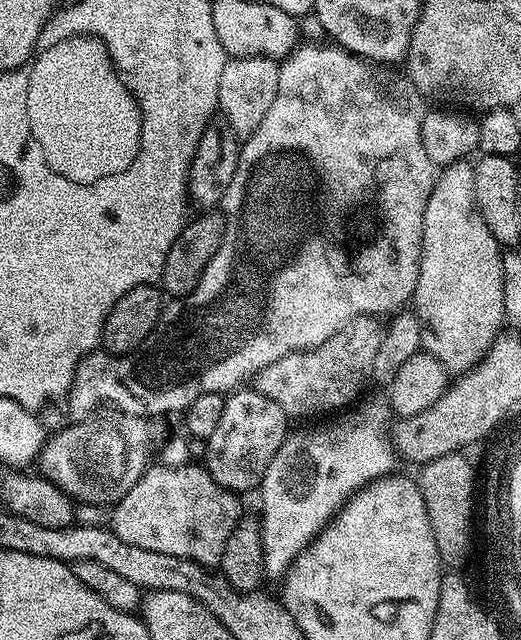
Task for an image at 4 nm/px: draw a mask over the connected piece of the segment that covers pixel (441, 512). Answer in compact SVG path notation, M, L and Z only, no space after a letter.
M457 453L438 457L419 468L418 482L422 501L426 501L426 513L430 517L430 529L434 529L434 541L445 564L459 564L467 546L467 531L474 525L472 519L472 494L476 491L476 475L467 454Z

